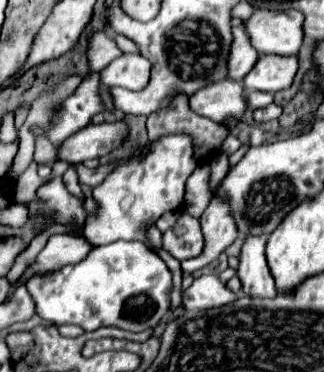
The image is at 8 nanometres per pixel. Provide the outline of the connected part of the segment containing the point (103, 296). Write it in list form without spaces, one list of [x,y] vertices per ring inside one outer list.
[[[114,241],[94,247],[80,263],[30,277],[26,287],[32,295],[36,315],[56,327],[80,325],[84,331],[92,331],[114,325],[128,331],[144,331],[154,327],[166,313],[172,275],[166,263],[144,241]]]

